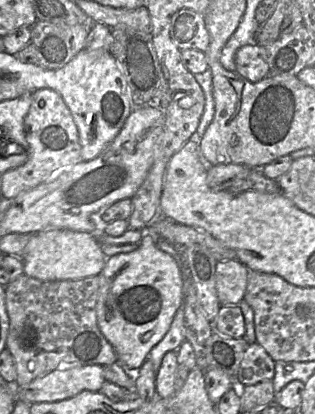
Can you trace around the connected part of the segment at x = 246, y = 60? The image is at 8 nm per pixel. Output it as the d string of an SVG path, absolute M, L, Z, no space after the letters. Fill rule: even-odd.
M256 43L238 49L235 55L235 65L236 72L251 82L257 82L269 75L266 49Z

